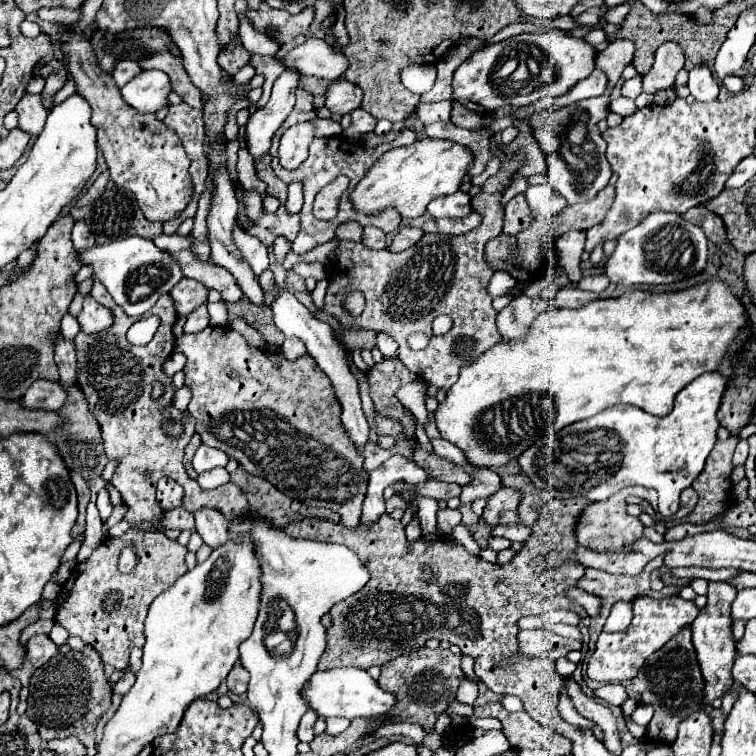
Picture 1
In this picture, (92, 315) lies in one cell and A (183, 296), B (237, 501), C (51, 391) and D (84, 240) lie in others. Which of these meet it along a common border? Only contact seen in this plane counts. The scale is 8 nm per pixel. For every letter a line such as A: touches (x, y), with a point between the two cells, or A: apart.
A: apart
B: touches (106, 308)
C: apart
D: apart

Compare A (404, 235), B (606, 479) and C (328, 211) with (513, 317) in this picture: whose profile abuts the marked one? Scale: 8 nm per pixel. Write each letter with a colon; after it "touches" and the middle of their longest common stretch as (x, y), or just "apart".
A: apart
B: apart
C: apart

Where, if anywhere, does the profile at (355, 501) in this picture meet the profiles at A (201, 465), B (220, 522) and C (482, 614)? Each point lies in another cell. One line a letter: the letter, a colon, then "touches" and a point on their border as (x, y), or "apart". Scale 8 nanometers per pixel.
A: touches (218, 448)
B: apart
C: touches (349, 526)

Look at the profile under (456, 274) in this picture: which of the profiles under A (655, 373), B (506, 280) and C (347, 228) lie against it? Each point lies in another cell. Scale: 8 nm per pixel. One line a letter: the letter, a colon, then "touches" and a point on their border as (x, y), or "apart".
A: touches (471, 362)
B: touches (488, 285)
C: touches (351, 240)

